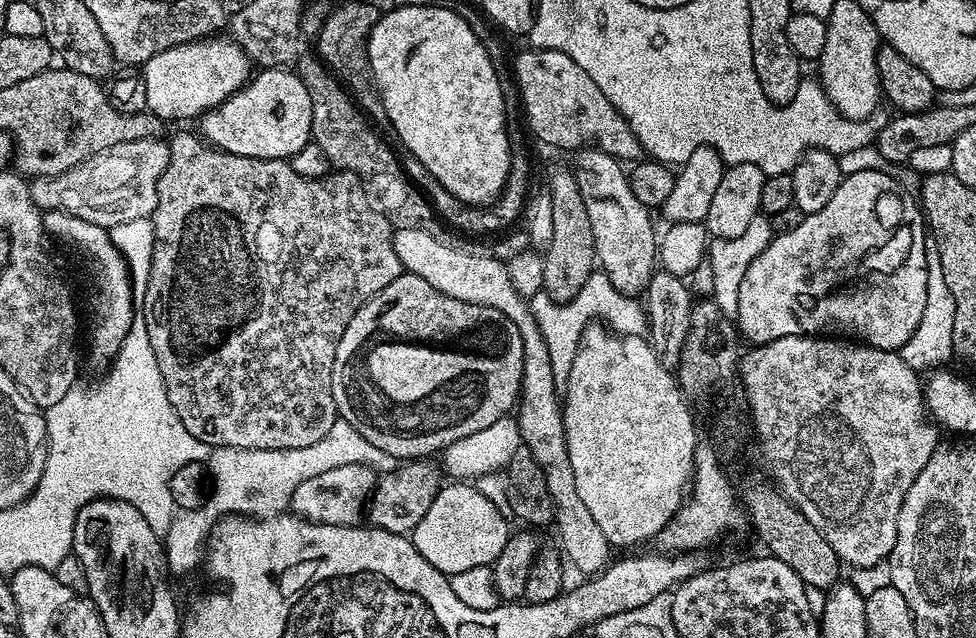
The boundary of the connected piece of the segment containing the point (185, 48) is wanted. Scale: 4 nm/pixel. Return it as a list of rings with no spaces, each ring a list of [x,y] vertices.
[[[220,38],[194,40],[191,44],[167,48],[142,65],[148,111],[160,121],[199,118],[248,83],[254,72],[248,53],[231,38],[216,39]]]

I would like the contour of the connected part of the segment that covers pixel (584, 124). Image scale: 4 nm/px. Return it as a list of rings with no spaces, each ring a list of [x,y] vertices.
[[[529,47],[516,60],[515,87],[518,89],[519,103],[522,105],[522,115],[526,128],[544,144],[553,144],[556,148],[579,149],[581,146],[591,146],[602,149],[606,154],[616,157],[621,162],[636,162],[641,159],[642,145],[628,125],[628,120],[616,107],[598,90],[598,82],[570,58],[570,54],[562,54],[558,50]]]

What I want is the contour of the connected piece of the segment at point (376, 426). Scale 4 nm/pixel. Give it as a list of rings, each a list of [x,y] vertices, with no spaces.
[[[404,272],[361,306],[336,343],[332,371],[336,415],[350,422],[370,446],[378,446],[398,462],[428,458],[509,415],[520,398],[523,369],[522,334],[506,314],[450,298],[434,290],[426,278]]]

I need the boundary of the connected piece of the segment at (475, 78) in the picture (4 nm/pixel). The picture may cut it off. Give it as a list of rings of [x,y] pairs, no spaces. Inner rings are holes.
[[[404,4],[393,12],[384,12],[374,30],[368,35],[368,61],[372,67],[372,81],[376,83],[378,94],[382,98],[382,106],[388,115],[390,128],[396,131],[398,139],[404,143],[404,152],[409,156],[418,158],[434,178],[454,194],[461,203],[469,205],[488,206],[496,201],[507,185],[508,175],[511,170],[511,156],[514,144],[508,139],[508,120],[504,112],[502,98],[501,73],[498,74],[498,66],[490,60],[486,46],[481,36],[470,28],[467,22],[456,12],[455,7],[443,8],[440,4]]]

